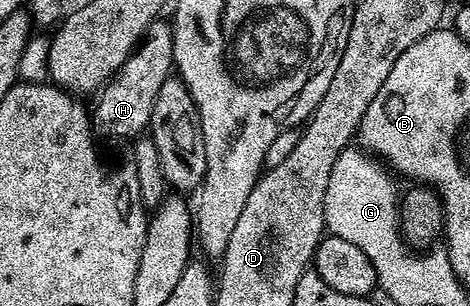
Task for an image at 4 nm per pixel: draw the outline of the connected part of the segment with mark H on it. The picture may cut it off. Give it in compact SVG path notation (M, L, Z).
M160 19L148 27L130 59L103 86L98 94L99 106L93 109L94 124L100 130L103 128L111 137L134 139L146 134L151 123L157 91L161 91L161 83L165 83L165 79L172 76L174 69L173 25L170 20Z

